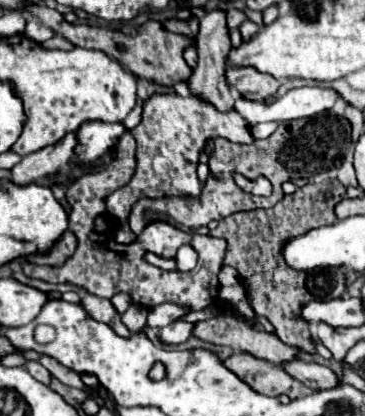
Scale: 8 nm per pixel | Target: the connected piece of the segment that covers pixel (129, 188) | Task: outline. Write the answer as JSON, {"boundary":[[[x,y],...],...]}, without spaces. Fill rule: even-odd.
{"boundary":[[[155,93],[143,105],[141,123],[129,131],[137,141],[135,161],[137,169],[133,179],[113,191],[105,203],[107,213],[115,223],[127,221],[127,211],[141,197],[199,197],[203,183],[197,177],[197,159],[203,151],[203,145],[211,137],[225,137],[235,143],[253,141],[249,125],[243,117],[237,117],[237,111],[221,113],[211,103],[199,97],[181,97],[177,93]],[[155,163],[161,163],[161,171]]]}

